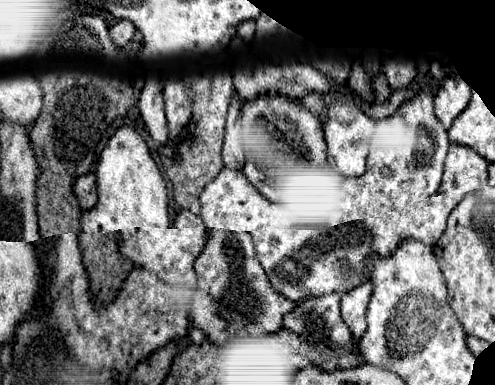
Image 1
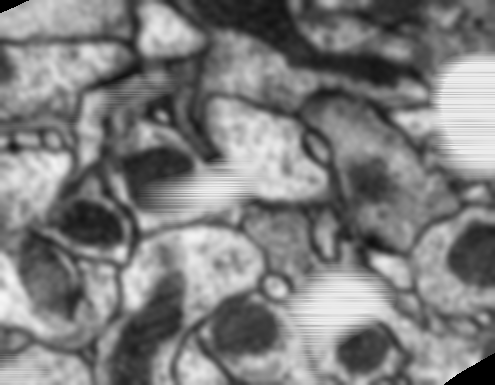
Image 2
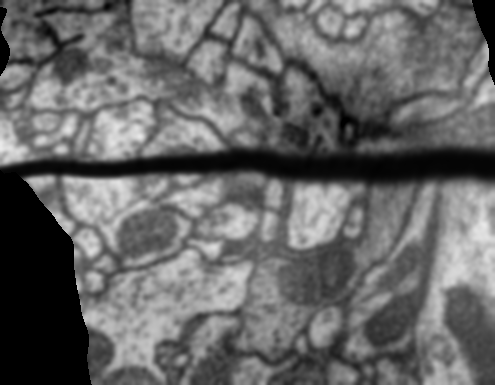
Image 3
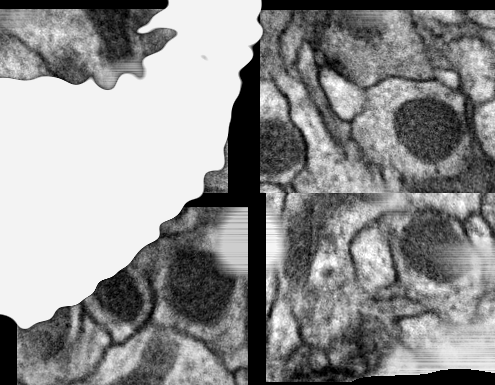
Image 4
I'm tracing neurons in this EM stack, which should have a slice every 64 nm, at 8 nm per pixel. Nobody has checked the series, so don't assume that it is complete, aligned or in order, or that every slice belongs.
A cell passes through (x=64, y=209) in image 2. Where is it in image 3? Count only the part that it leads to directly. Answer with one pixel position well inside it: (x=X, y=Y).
(x=250, y=40)

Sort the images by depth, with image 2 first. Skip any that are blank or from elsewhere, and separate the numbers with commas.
2, 4, 1, 3

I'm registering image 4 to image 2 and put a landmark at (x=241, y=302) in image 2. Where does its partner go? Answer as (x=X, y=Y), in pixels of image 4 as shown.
(x=443, y=224)

